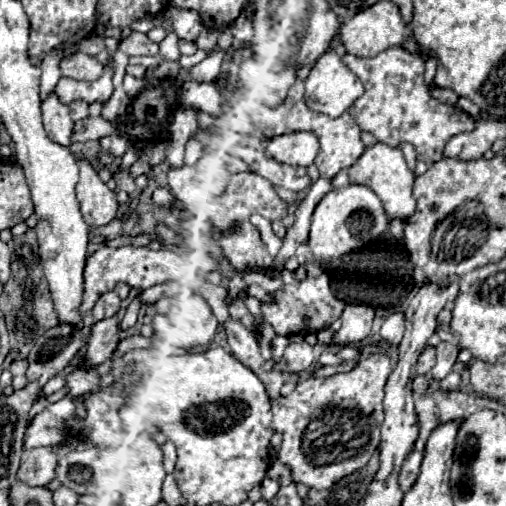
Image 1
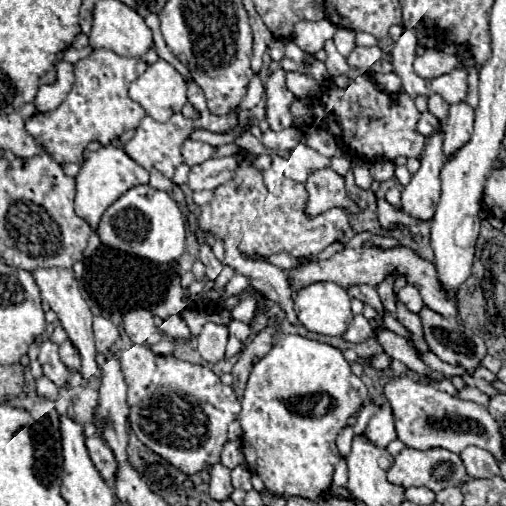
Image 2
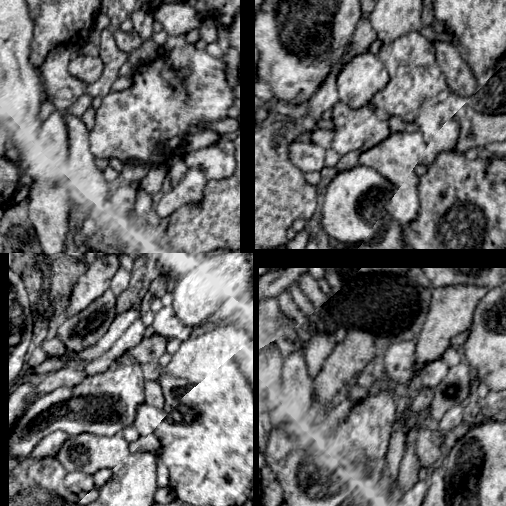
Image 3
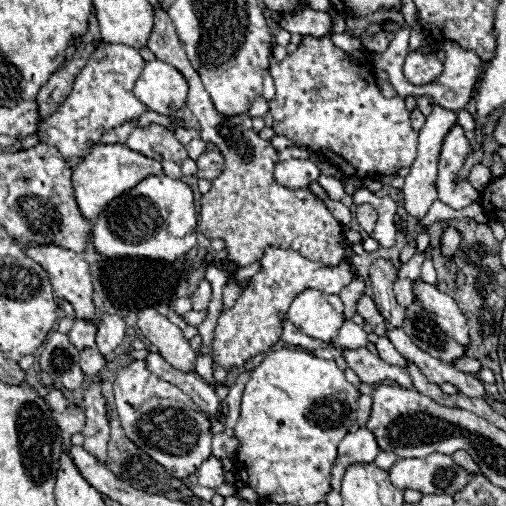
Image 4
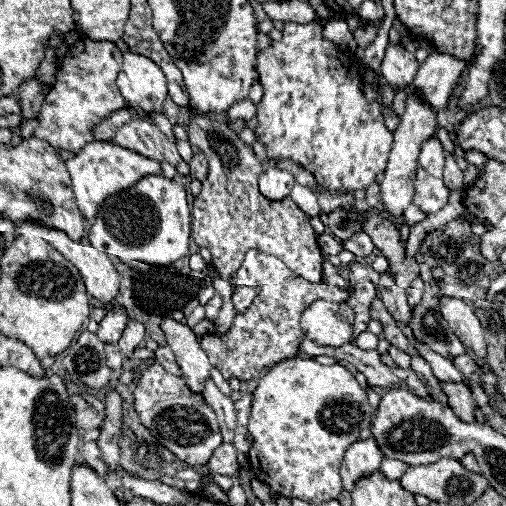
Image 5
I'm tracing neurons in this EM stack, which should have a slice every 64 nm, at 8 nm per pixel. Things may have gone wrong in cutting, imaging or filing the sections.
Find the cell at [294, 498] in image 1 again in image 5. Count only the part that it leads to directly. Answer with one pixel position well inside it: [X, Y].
[224, 461]

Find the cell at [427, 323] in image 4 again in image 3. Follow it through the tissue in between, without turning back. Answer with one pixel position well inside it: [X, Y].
[80, 331]

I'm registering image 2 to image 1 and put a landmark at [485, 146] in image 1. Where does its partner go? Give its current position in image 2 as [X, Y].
[9, 147]

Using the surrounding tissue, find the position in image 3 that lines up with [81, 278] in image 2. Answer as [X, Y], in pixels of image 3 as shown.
[427, 300]

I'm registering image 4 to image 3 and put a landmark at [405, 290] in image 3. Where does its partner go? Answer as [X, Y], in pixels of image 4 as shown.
[107, 263]

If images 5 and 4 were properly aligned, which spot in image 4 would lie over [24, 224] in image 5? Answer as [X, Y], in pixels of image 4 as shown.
[19, 231]

